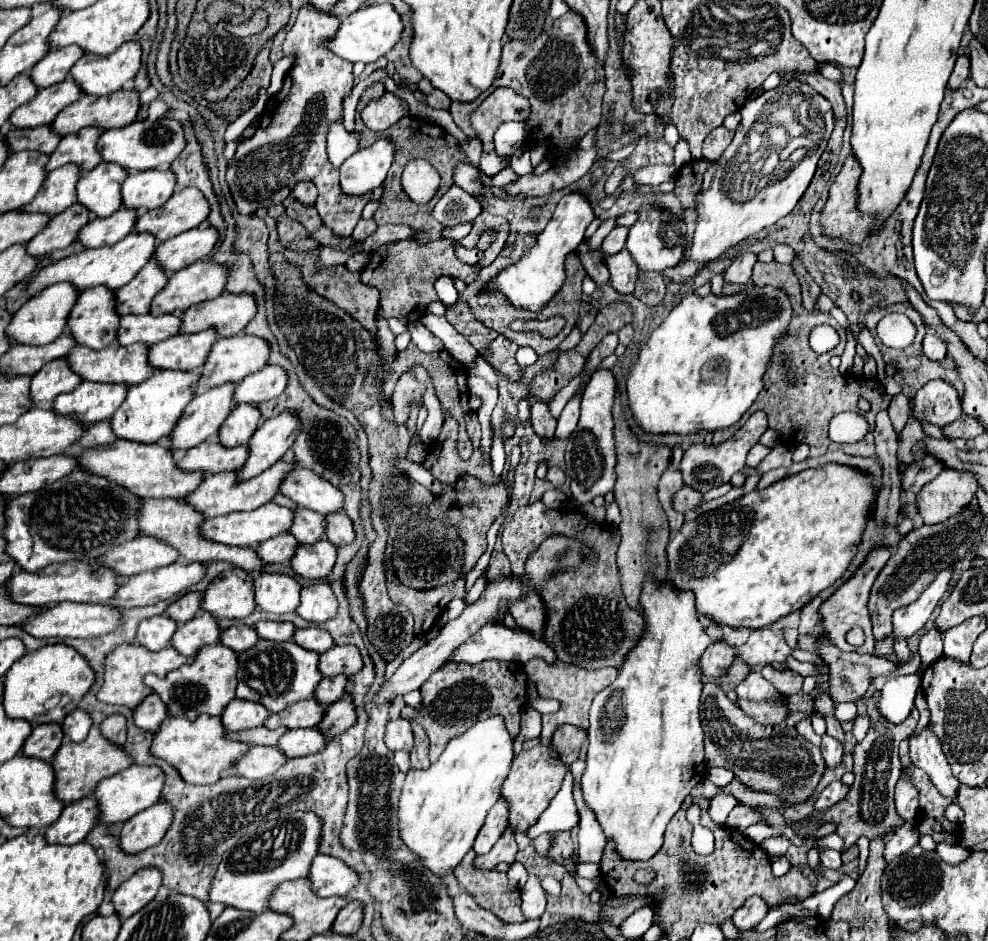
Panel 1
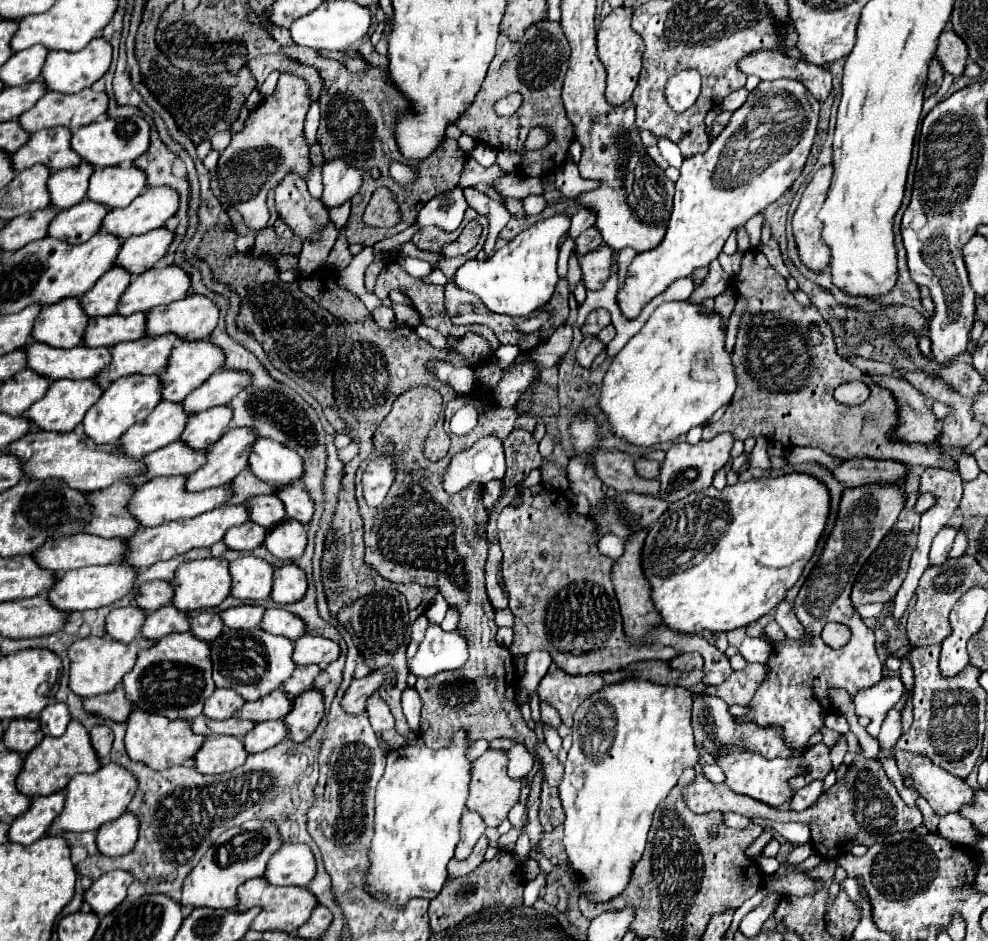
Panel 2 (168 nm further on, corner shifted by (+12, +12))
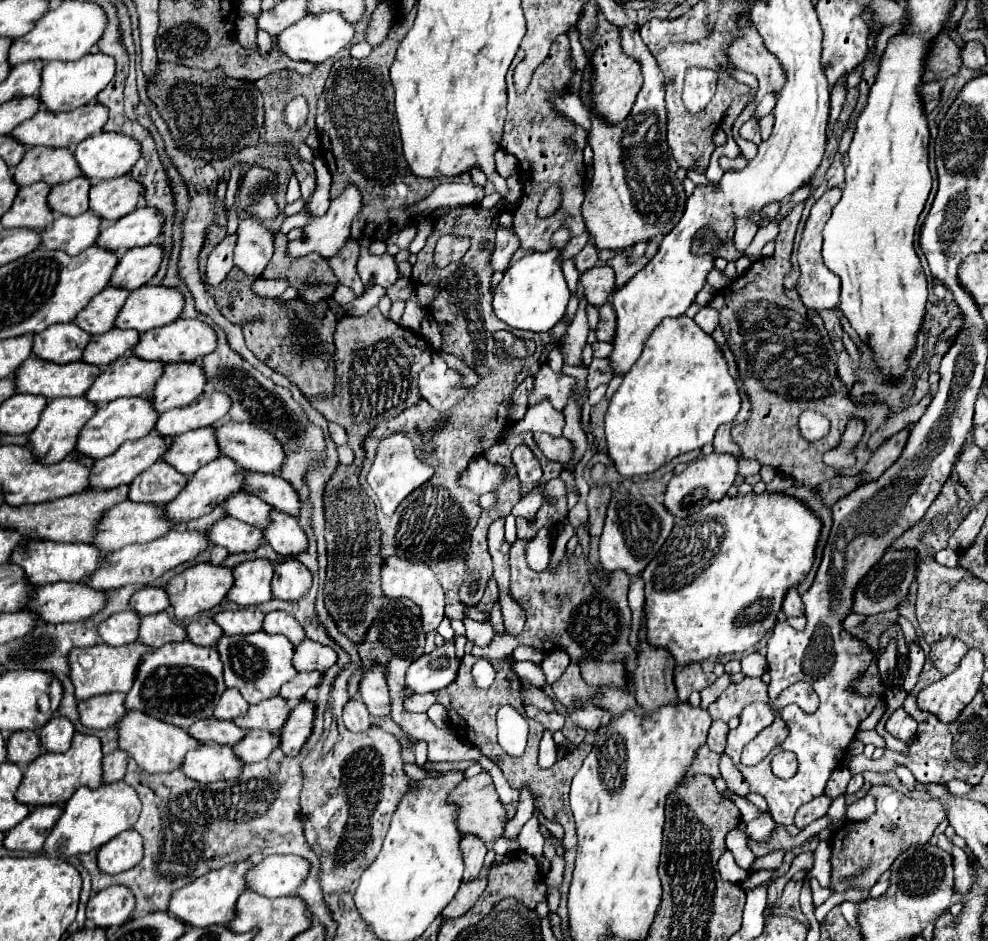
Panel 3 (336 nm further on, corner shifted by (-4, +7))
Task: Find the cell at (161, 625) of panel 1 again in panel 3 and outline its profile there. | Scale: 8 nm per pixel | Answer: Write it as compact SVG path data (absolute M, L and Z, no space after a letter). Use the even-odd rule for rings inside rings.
M122 611L100 623L100 637L108 645L134 643L140 633L140 615L136 611Z

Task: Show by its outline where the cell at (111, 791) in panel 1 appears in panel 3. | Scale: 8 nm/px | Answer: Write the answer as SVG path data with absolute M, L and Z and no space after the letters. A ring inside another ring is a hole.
M116 781L102 785L100 789L80 787L72 799L64 805L64 813L60 821L54 825L52 833L44 843L44 853L50 857L68 859L76 853L88 853L92 849L100 849L118 833L132 829L140 817L142 801L136 791L126 781Z

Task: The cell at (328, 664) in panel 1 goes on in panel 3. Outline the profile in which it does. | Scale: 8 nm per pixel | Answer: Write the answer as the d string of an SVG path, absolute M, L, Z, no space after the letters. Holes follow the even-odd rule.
M304 639L300 645L296 645L296 657L294 665L298 671L320 671L324 673L328 667L336 665L338 655L332 647L326 647L322 643L316 643L312 639Z

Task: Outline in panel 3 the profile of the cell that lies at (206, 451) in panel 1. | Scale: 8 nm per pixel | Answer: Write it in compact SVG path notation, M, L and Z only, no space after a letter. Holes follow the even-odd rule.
M158 461L132 481L128 499L158 505L170 503L186 487L188 481L190 481L188 475L178 473L166 461Z

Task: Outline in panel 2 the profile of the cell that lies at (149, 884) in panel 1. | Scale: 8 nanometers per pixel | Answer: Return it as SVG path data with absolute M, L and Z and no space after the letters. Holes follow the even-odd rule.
M112 870L92 882L84 892L84 902L90 904L92 912L98 916L110 914L126 898L128 886L134 882L132 874L124 870Z

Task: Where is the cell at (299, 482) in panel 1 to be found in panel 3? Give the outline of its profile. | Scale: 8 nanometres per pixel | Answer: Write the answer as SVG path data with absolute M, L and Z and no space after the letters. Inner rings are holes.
M224 423L218 427L222 455L232 457L240 467L256 473L278 475L286 463L286 453L272 433L248 423Z

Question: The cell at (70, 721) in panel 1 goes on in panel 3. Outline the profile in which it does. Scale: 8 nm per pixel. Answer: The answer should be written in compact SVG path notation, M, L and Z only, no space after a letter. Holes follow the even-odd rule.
M54 713L52 721L48 721L44 729L40 729L40 741L46 747L46 751L52 753L64 753L72 745L72 737L74 737L74 725L60 713Z

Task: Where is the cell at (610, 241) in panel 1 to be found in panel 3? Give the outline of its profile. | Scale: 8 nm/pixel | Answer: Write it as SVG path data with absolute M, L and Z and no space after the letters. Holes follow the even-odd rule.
M588 241L586 247L576 255L576 267L578 267L580 273L584 273L584 271L596 267L598 263L600 263L600 259L598 259L598 249L596 249L596 245L594 245L592 241Z

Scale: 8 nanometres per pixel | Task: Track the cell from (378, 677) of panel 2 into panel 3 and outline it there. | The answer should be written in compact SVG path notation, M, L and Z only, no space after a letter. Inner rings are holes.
M350 699L346 703L346 707L344 707L344 725L350 731L364 731L364 729L368 729L372 725L368 707L362 705L360 699Z

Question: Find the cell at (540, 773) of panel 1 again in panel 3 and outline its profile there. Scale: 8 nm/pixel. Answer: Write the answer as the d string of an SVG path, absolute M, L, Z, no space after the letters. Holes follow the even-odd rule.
M482 771L476 777L468 777L464 779L452 793L450 801L456 801L460 805L460 817L458 817L458 825L460 825L460 833L476 833L480 837L484 837L486 843L496 841L498 837L504 835L504 827L508 823L508 813L504 803L500 801L496 787L492 783L492 777L488 771Z

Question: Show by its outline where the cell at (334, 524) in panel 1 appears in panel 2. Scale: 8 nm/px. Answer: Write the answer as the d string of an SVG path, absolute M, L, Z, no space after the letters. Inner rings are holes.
M300 482L290 484L290 486L284 486L284 488L278 488L276 490L276 496L282 500L288 518L298 520L302 524L308 524L310 522L314 504L312 504L308 492L304 490L304 486Z

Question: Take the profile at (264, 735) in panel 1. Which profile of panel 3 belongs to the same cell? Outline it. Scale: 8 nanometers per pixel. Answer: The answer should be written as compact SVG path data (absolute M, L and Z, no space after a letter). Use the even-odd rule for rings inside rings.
M208 717L204 721L196 721L188 729L192 737L196 737L200 743L218 743L218 745L236 745L244 739L248 729L240 729L234 721L220 721L216 717Z

